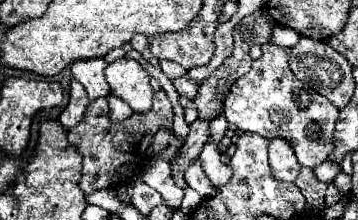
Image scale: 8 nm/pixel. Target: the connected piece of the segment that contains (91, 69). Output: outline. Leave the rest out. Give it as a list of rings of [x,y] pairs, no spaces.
[[[87,59],[87,61],[77,61],[71,65],[71,75],[83,83],[89,99],[109,95],[109,85],[103,75],[105,67],[107,63],[103,59]]]

